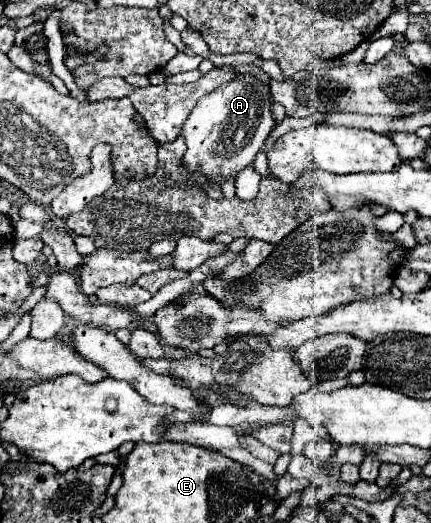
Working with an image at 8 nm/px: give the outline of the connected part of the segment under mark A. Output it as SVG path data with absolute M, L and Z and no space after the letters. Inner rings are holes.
M240 74L232 82L226 82L226 84L218 86L214 92L206 94L196 104L196 108L190 112L188 120L184 122L182 136L186 140L186 152L184 152L184 158L182 158L182 166L184 166L186 180L176 182L176 188L196 188L196 190L208 192L210 184L220 188L224 180L234 180L240 170L244 170L248 164L252 164L252 158L258 154L258 150L266 142L274 124L276 122L274 122L274 116L270 112L270 90L260 80L256 80L250 74ZM196 174L202 174L208 182L206 184L194 182Z

